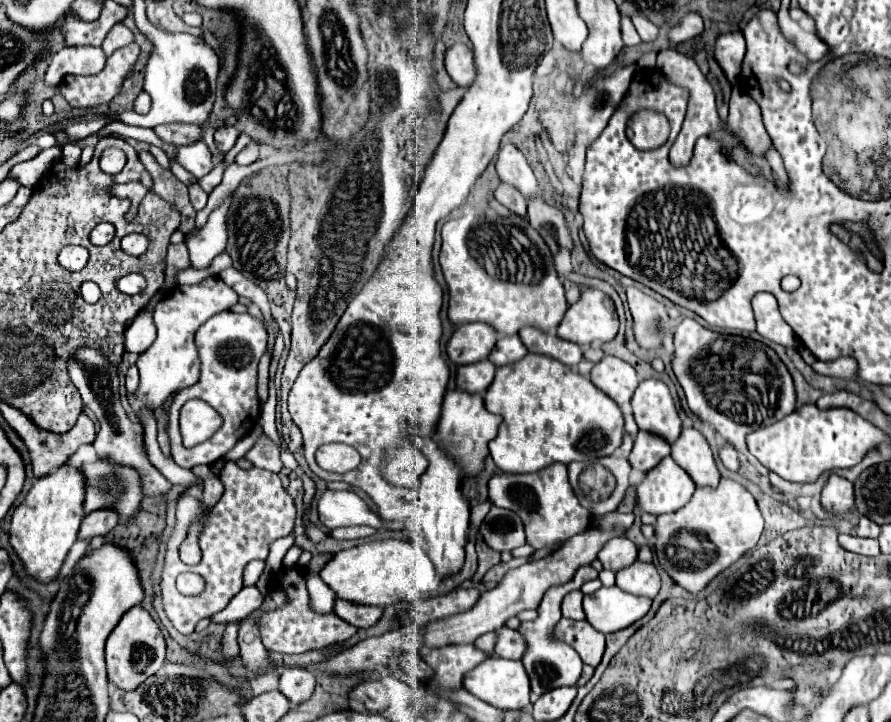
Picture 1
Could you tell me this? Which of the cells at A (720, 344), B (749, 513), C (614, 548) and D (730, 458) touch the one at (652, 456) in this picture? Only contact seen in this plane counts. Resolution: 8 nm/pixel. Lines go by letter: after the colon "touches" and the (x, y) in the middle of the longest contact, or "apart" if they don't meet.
A: apart
B: apart
C: apart
D: apart

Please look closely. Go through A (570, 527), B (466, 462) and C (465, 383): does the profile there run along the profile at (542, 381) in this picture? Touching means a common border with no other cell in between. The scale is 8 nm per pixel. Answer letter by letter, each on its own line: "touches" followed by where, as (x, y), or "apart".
A: touches (534, 471)
B: touches (498, 425)
C: touches (492, 381)

